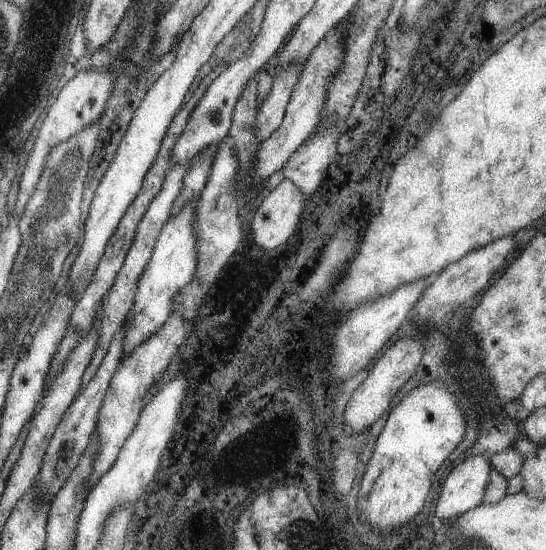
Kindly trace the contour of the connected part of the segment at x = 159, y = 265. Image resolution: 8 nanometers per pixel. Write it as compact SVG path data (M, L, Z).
M199 197L190 199L188 205L184 205L178 215L169 217L164 223L164 229L160 232L146 269L138 281L138 291L134 295L132 309L123 322L124 327L128 329L125 337L125 355L134 353L138 345L148 341L154 333L158 333L158 329L166 323L173 309L174 296L194 279L198 265L196 230L198 199Z

